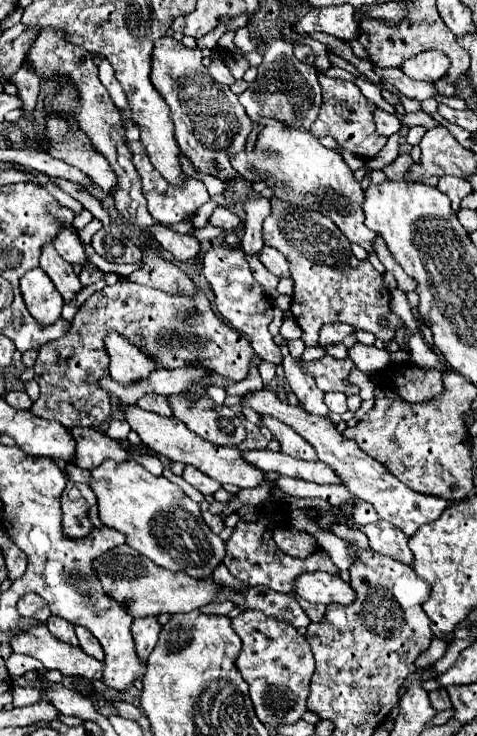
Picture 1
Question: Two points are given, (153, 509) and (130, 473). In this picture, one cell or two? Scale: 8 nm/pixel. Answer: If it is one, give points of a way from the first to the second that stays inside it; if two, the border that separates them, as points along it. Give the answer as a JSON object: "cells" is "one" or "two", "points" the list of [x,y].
{"cells":"one","points":[[125,481]]}

